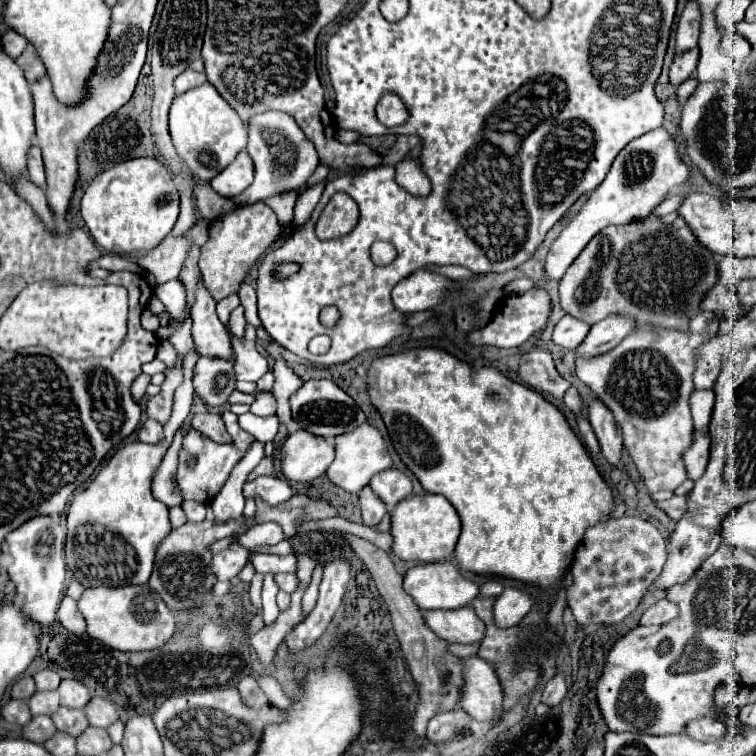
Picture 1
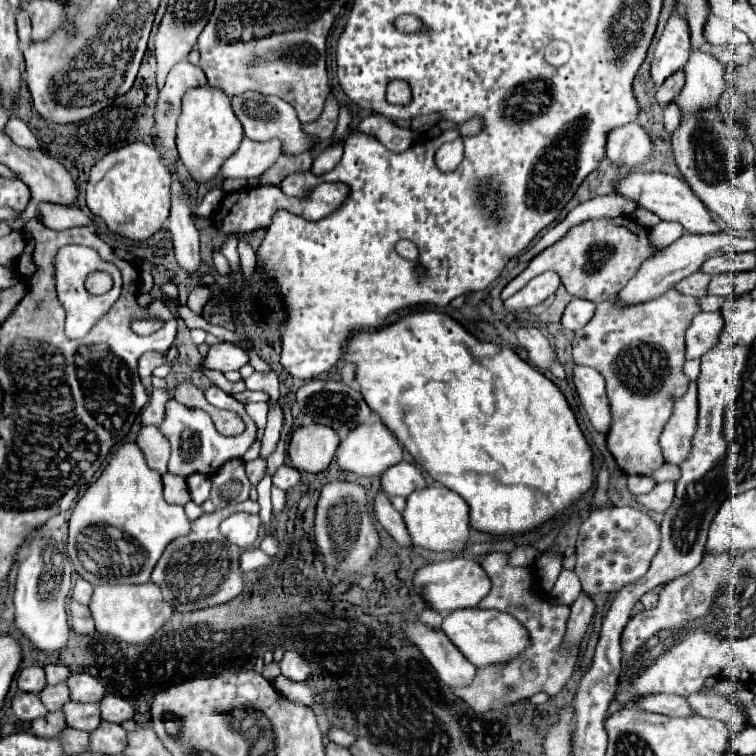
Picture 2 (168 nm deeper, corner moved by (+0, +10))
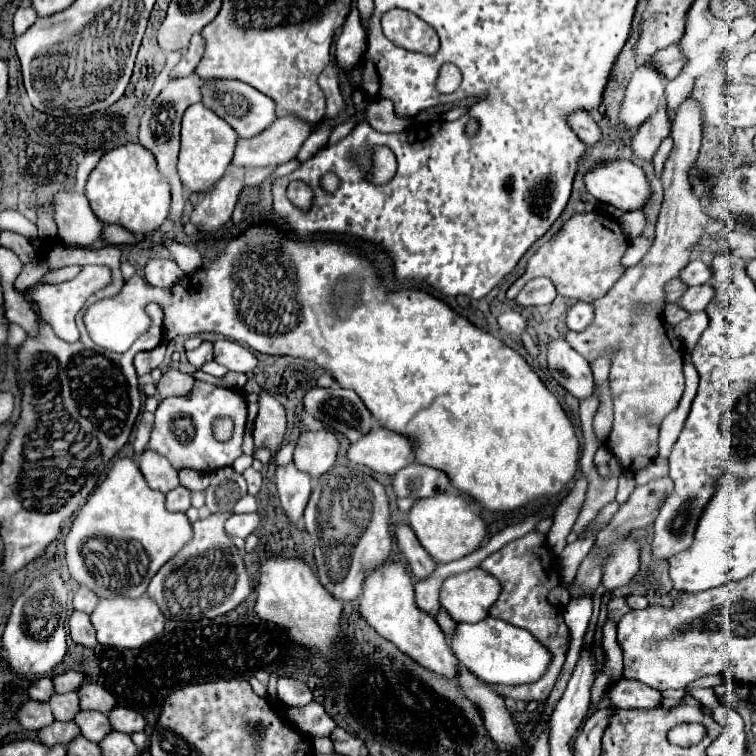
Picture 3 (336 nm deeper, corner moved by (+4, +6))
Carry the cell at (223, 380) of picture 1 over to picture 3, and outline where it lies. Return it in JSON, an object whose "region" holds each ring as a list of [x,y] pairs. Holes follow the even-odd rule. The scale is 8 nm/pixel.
{"region":[[[232,340],[214,342],[214,360],[232,372],[252,372],[258,364],[256,356],[242,344]]]}

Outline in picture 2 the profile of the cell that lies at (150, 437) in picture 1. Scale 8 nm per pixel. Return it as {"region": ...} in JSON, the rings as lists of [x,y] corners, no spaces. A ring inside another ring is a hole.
{"region":[[[142,426],[138,432],[138,446],[144,452],[148,466],[158,470],[160,474],[166,472],[166,464],[170,458],[170,442],[162,436],[158,426]]]}

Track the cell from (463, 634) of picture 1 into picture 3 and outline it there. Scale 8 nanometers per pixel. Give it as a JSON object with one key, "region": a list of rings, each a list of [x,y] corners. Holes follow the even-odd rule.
{"region":[[[492,616],[476,624],[456,624],[450,648],[458,658],[458,662],[464,664],[474,676],[478,676],[488,684],[504,684],[504,686],[538,682],[546,674],[546,668],[550,666],[552,660],[550,650],[542,646],[528,630],[516,628]]]}

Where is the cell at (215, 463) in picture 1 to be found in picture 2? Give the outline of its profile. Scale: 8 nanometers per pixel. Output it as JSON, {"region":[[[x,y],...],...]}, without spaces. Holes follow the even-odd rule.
{"region":[[[216,386],[205,390],[204,395],[210,404],[240,415],[242,420],[244,420],[244,424],[246,424],[246,430],[240,436],[222,436],[220,432],[216,432],[216,428],[212,424],[212,418],[204,410],[186,408],[186,406],[178,404],[174,398],[170,398],[168,404],[166,404],[166,418],[160,424],[160,430],[172,444],[172,456],[170,456],[170,462],[168,462],[168,472],[184,476],[184,478],[190,476],[190,474],[196,474],[196,472],[212,476],[224,462],[228,462],[232,458],[242,458],[244,452],[256,440],[256,424],[246,414],[243,404],[236,402],[230,394],[226,394],[220,388],[216,388]]]}

